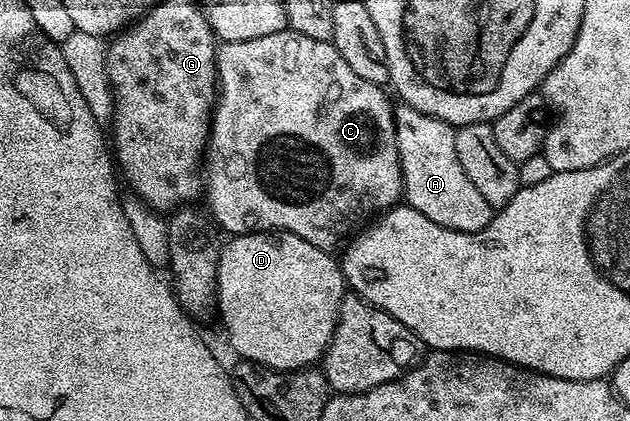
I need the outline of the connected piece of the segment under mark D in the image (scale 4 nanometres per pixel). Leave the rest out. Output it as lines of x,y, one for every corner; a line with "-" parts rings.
253,231
250,235
237,235
229,238
220,248
220,260
218,261
218,273
216,274
216,307
220,311
220,319
228,330
228,343
237,351
241,360
249,363
257,363
263,367
269,367
275,371
302,371
305,367
319,364
323,360
326,349
332,343
336,318
340,312
340,306
346,294
344,272
341,271
337,256
329,253
318,245
310,245
310,241
302,241
289,231
269,233
266,231

